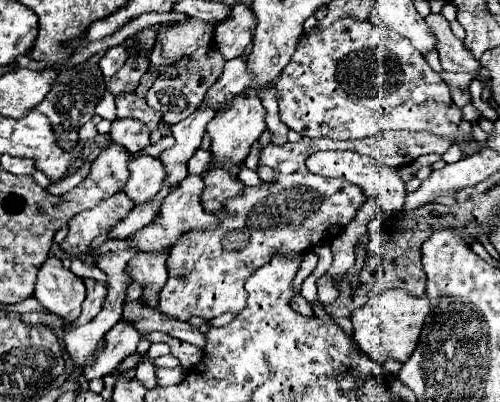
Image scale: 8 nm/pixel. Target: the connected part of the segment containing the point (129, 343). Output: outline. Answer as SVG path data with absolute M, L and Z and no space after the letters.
M121 320L121 324L115 324L109 330L103 350L95 356L95 362L83 370L83 376L87 380L107 376L111 370L117 368L117 364L121 360L125 360L127 356L131 356L137 350L139 340L141 340L141 334L137 332L137 328L133 324L125 324L125 320Z

